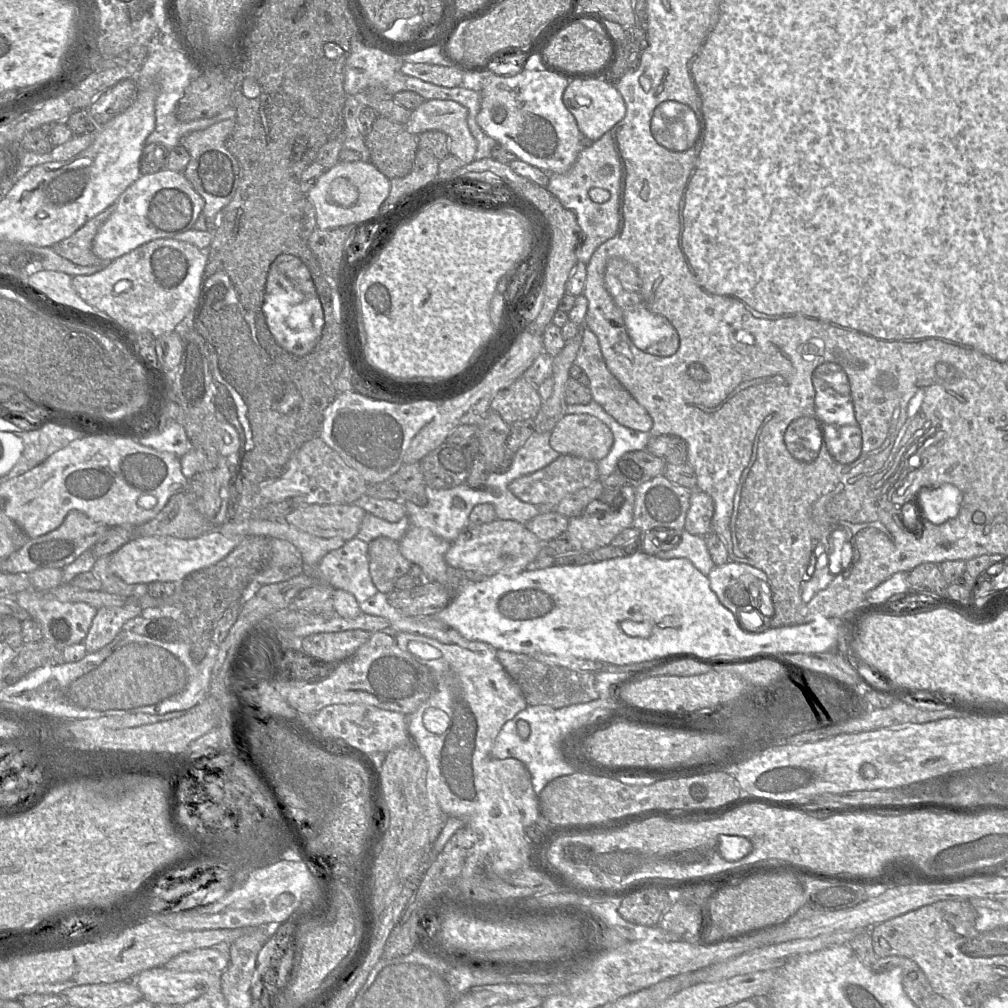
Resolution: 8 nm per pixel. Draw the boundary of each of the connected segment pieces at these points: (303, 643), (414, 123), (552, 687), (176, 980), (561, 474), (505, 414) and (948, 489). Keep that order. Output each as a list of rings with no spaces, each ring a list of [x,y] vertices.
[[[363,630],[312,634],[300,641],[300,650],[326,663],[340,663],[352,657],[372,634]]]
[[[425,100],[411,112],[405,128],[418,136],[426,131],[440,131],[449,138],[449,154],[465,164],[474,161],[477,143],[467,123],[468,109],[451,100]]]
[[[498,650],[496,658],[519,685],[528,705],[548,705],[562,708],[599,699],[599,694],[595,689],[595,673],[548,665],[529,655],[505,650]]]
[[[162,966],[142,971],[131,980],[140,989],[143,999],[178,1007],[207,991],[221,991],[220,974],[176,971]]]
[[[561,454],[544,468],[513,480],[509,489],[520,500],[539,506],[543,511],[552,510],[551,508],[563,498],[597,480],[600,480],[597,462],[569,454]]]
[[[521,377],[497,393],[491,402],[491,411],[497,412],[511,425],[520,420],[534,419],[542,403],[538,387]]]
[[[952,484],[924,488],[917,497],[919,504],[914,503],[916,511],[919,511],[921,517],[932,524],[942,524],[958,515],[961,492]]]

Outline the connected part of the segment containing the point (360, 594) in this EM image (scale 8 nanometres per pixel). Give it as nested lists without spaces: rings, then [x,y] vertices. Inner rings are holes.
[[[358,538],[327,553],[315,567],[315,577],[318,583],[353,594],[359,604],[378,592],[370,575],[368,543]]]

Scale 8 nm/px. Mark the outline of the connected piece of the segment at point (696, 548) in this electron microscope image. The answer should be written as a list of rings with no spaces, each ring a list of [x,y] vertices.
[[[684,529],[680,542],[674,548],[659,552],[655,556],[661,559],[686,558],[706,576],[715,567],[708,552],[705,538],[700,535],[692,535]]]

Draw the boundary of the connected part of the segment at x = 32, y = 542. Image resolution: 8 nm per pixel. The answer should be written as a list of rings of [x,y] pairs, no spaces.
[[[72,510],[58,528],[37,538],[29,539],[22,548],[12,553],[4,563],[3,571],[30,573],[40,568],[63,569],[83,552],[90,550],[107,530],[108,526],[92,520],[81,511]]]

